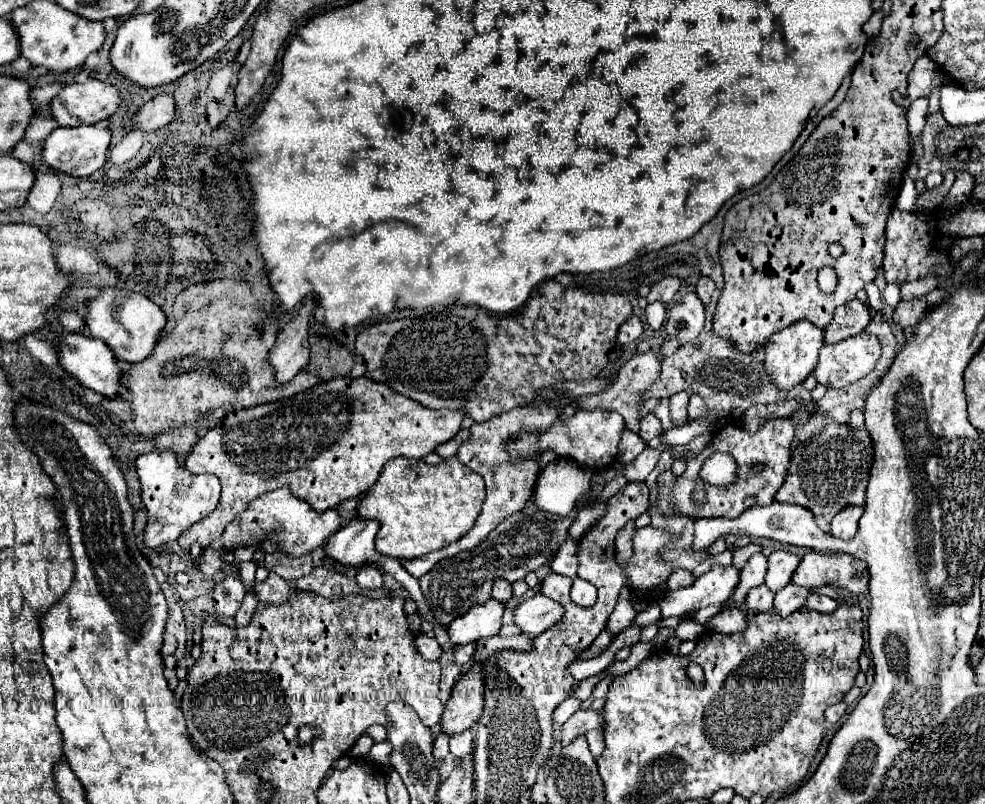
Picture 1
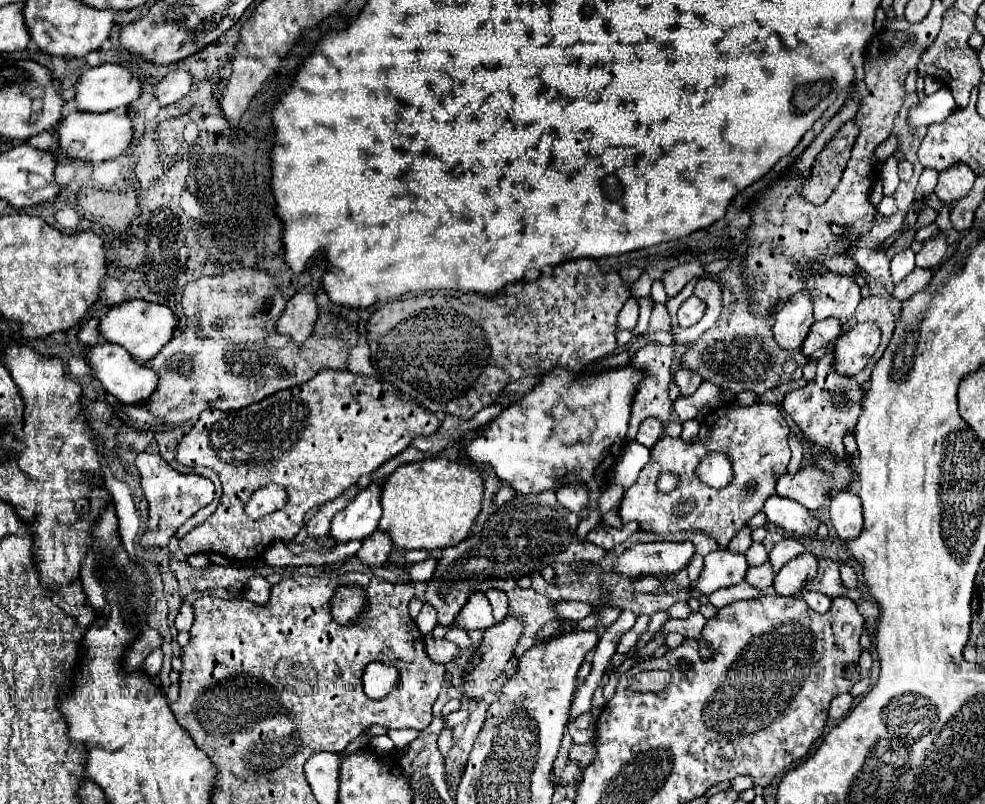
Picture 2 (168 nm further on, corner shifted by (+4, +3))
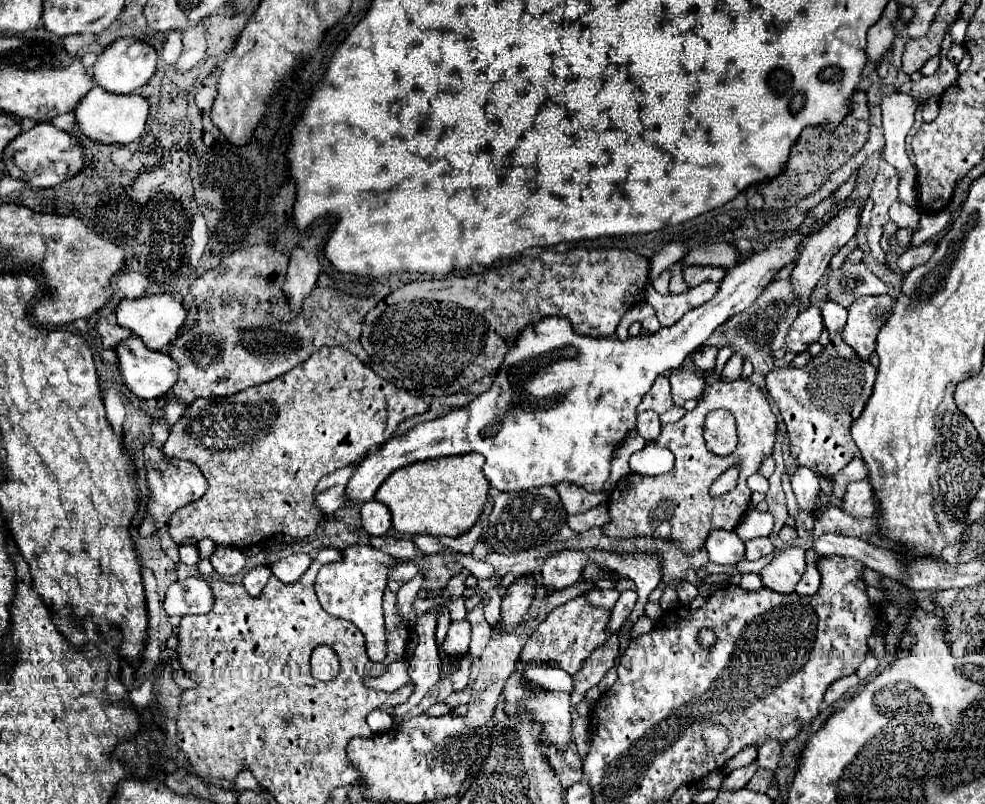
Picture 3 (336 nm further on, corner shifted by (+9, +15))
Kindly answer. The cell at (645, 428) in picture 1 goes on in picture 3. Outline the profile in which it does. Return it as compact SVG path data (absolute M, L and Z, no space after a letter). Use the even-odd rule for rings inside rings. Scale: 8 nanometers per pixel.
M644 411L638 413L638 433L646 439L646 441L656 441L660 435L660 417L652 411Z

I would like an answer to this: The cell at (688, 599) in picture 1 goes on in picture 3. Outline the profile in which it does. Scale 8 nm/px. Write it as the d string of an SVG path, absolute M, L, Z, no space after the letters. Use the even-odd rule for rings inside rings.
M712 529L712 533L708 533L704 547L708 549L712 563L736 565L738 561L744 559L744 543L734 531Z

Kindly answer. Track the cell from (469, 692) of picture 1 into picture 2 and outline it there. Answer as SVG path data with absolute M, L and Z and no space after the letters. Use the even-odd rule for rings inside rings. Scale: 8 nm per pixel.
M511 615L485 631L481 645L473 653L471 667L465 669L465 673L463 673L463 689L461 691L463 691L467 701L479 703L487 693L495 693L499 689L499 677L505 673L505 665L507 665L507 661L511 659L511 655L517 647L517 639L519 639L521 631L523 631L521 621L517 621Z

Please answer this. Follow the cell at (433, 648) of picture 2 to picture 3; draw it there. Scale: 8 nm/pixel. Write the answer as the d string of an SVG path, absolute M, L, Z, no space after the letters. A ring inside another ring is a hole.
M462 619L462 621L452 621L446 641L444 641L444 655L450 661L450 657L456 655L464 655L468 653L468 645L470 645L470 621Z

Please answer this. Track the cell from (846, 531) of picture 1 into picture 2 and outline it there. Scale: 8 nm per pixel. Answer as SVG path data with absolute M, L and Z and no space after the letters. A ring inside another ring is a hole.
M837 493L831 499L831 523L839 539L855 539L863 529L863 511L857 493Z

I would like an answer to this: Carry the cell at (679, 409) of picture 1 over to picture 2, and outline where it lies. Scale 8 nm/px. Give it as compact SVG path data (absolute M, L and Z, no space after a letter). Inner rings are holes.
M677 371L675 377L673 377L675 385L681 389L681 395L691 395L699 385L701 385L701 377L695 375L695 373L689 373L689 371Z

